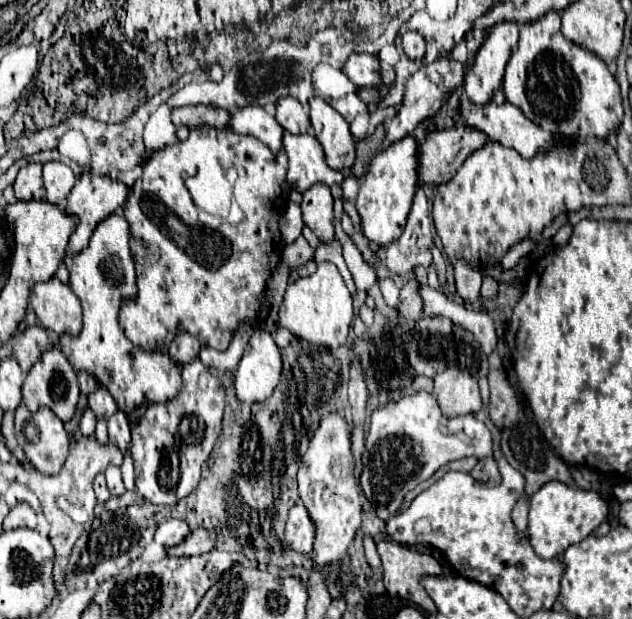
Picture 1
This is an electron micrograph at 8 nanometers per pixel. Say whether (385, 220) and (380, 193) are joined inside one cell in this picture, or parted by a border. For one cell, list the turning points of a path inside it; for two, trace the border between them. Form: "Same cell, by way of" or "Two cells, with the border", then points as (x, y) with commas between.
Same cell, by way of (382, 207)

